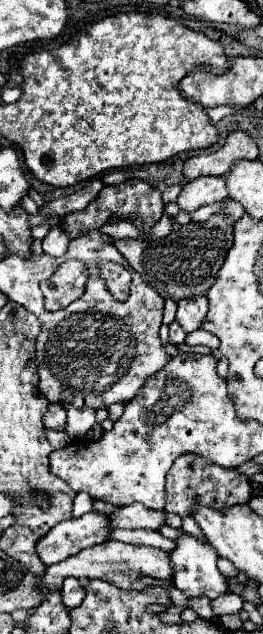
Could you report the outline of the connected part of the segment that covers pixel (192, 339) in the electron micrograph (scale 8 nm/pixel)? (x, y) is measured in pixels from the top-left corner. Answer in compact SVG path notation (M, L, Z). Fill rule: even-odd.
M196 330L194 334L188 334L186 344L188 344L188 346L198 346L198 344L202 344L202 346L208 346L210 350L216 350L216 348L220 346L220 340L218 340L214 334L206 332L206 330Z

